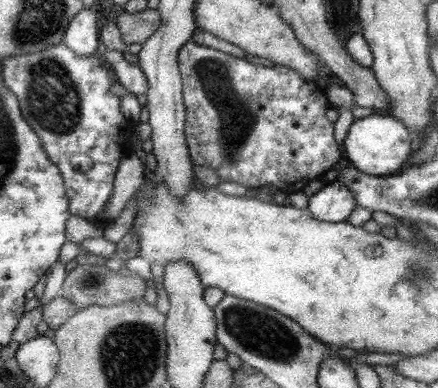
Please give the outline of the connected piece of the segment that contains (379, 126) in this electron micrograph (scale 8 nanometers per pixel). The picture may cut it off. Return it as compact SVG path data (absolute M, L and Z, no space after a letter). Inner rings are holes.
M384 113L371 114L363 118L354 119L349 126L345 139L343 140L344 154L343 158L348 159L348 164L355 170L361 171L368 175L390 176L396 174L406 162L410 154L410 134L408 129L398 119Z

